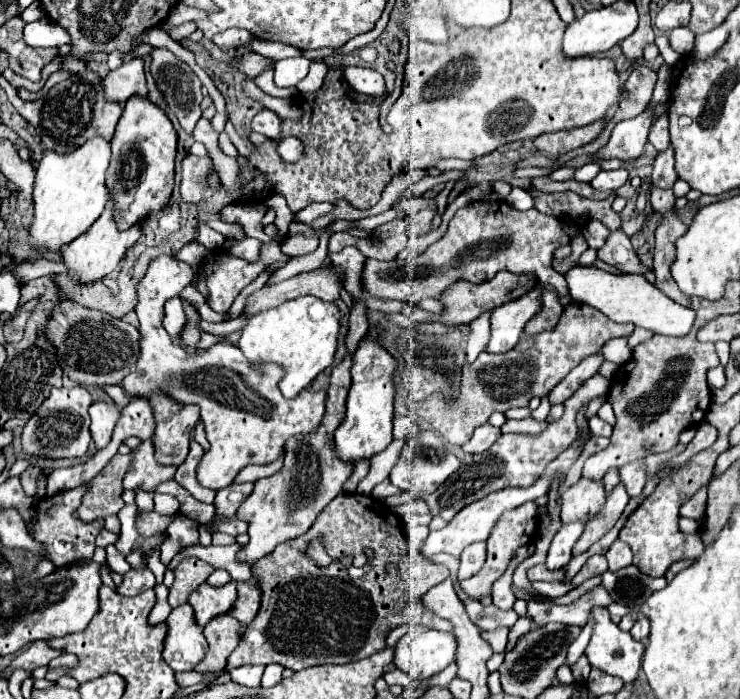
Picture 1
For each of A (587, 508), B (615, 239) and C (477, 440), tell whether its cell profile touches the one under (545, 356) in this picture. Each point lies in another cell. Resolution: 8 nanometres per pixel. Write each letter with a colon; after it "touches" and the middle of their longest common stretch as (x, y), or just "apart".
A: apart
B: apart
C: touches (473, 433)

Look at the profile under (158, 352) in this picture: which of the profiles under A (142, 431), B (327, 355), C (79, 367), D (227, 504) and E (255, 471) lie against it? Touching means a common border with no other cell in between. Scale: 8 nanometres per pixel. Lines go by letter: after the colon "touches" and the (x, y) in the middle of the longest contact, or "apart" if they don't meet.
A: touches (141, 395)
B: touches (280, 378)
C: touches (139, 353)
D: touches (224, 487)
E: touches (257, 464)

